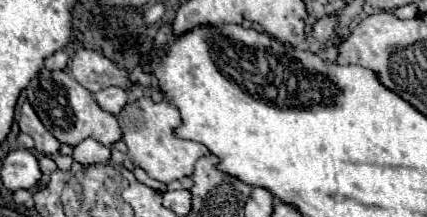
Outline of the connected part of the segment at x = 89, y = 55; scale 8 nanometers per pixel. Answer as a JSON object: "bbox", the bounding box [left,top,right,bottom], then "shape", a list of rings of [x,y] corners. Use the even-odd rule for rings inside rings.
{"bbox":[70,49,130,93],"shape":[[[90,49],[76,51],[70,71],[74,79],[92,93],[112,85],[118,85],[122,89],[130,87],[128,73],[124,69],[120,69],[118,65],[108,61],[104,55]]]}

